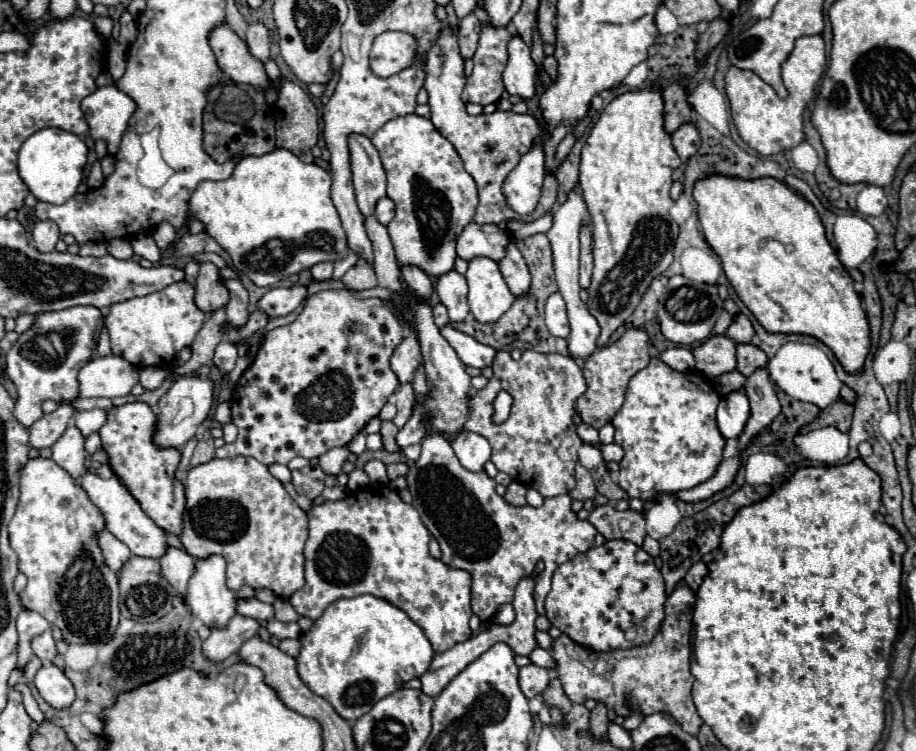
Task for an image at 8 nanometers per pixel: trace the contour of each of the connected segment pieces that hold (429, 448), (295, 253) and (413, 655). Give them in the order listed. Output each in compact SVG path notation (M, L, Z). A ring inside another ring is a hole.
M441 434L427 436L423 440L421 448L423 448L421 456L415 460L413 468L405 476L407 488L413 496L413 508L419 512L421 522L431 532L431 536L439 542L441 554L443 554L441 560L451 568L465 570L471 574L471 608L473 608L473 612L481 618L481 622L489 622L501 604L513 600L513 590L515 590L517 582L525 576L531 576L537 562L543 562L545 570L543 570L543 574L537 576L534 598L538 614L545 615L544 602L547 592L551 588L551 576L553 576L555 568L593 546L593 540L597 534L593 524L589 520L577 518L577 514L571 510L573 500L569 494L547 498L541 508L531 508L531 506L515 508L515 506L507 504L495 492L495 480L491 480L485 472L465 470L459 464L447 438Z
M277 148L265 156L247 156L239 160L227 180L201 182L191 196L189 212L199 218L205 224L205 232L229 252L237 272L247 274L257 286L273 286L319 262L335 262L349 250L347 236L331 202L329 190L331 176L327 170L317 164L305 164L289 150Z
M369 594L333 602L299 640L299 676L345 720L361 718L401 684L425 674L435 654L421 626L401 608ZM361 638L365 638L365 646L361 646Z

